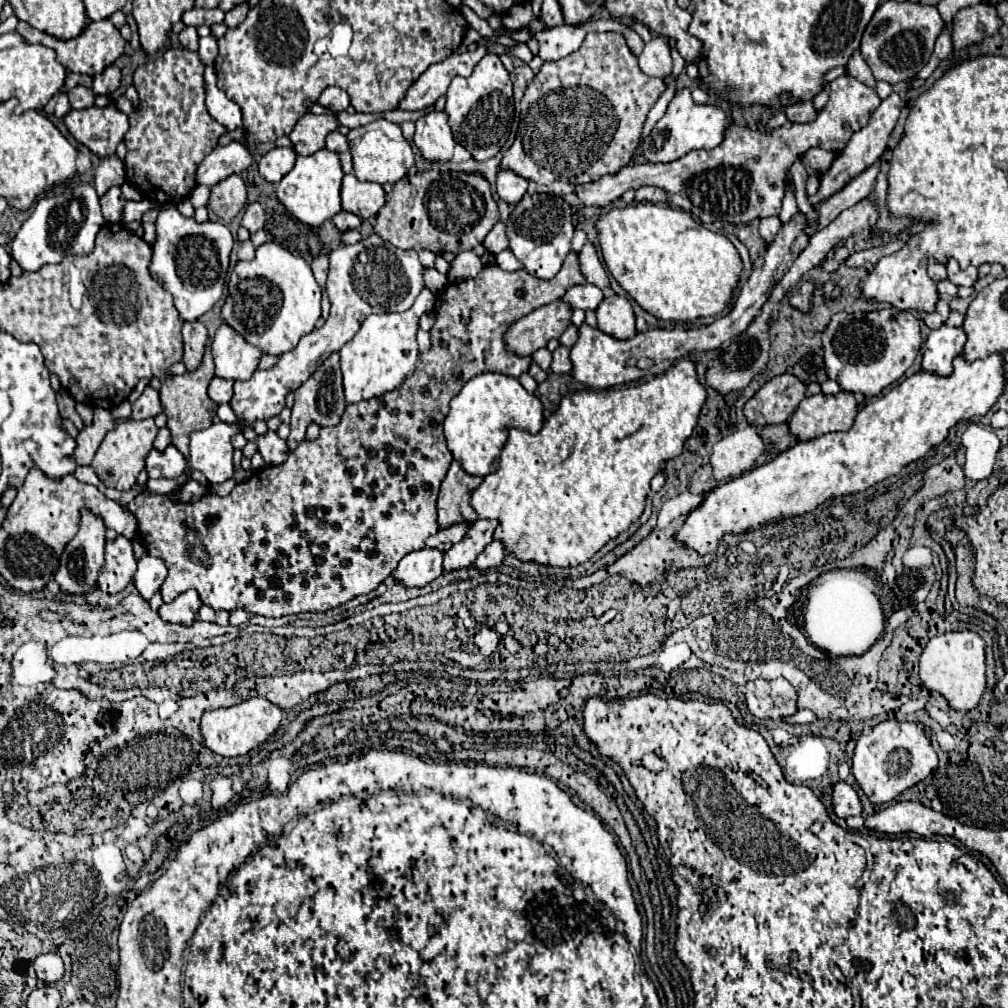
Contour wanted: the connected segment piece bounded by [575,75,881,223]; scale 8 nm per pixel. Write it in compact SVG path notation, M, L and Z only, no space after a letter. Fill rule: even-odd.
M851 75L835 79L829 87L829 101L811 123L791 123L767 133L731 125L723 143L715 149L697 149L671 163L627 165L617 175L605 175L599 181L577 185L575 193L581 203L589 207L607 207L627 189L655 185L669 193L671 205L693 213L703 223L749 223L757 217L779 215L791 165L811 147L839 153L851 135L867 125L871 111L875 111L881 103L875 89L869 89Z

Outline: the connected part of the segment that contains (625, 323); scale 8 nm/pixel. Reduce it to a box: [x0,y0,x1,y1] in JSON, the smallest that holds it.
[597,295,637,339]

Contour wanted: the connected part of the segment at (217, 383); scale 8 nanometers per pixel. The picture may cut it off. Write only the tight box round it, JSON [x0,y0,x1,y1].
[209,377,233,403]

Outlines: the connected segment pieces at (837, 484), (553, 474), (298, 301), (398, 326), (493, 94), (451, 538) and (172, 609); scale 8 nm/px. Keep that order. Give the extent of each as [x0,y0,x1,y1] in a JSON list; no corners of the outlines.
[[675,353,1005,553],[471,357,707,567],[225,243,321,355],[339,289,436,403],[445,53,513,161],[425,523,471,551],[159,589,201,625]]

